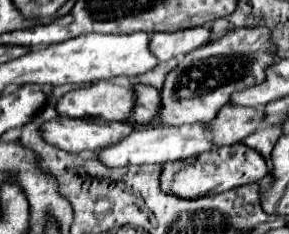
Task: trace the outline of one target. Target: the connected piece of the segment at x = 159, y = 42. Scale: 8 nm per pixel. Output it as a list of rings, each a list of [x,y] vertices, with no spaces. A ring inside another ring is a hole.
[[[193,27],[181,29],[175,33],[153,33],[151,35],[151,51],[159,61],[169,61],[179,55],[187,55],[189,51],[203,47],[211,39],[209,27]]]

